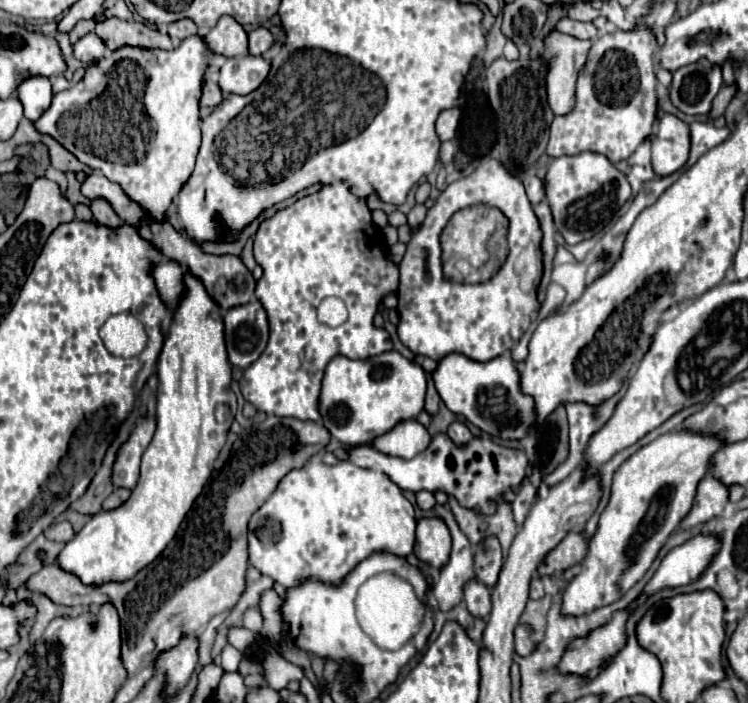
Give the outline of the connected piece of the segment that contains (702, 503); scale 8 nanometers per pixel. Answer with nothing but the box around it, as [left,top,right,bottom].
[681,475,729,529]

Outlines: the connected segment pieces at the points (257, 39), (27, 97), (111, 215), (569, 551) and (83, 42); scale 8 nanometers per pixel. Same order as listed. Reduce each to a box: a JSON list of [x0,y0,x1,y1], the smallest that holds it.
[[249,27,273,55],[19,77,53,121],[91,199,123,229],[537,531,587,575],[75,33,105,63]]

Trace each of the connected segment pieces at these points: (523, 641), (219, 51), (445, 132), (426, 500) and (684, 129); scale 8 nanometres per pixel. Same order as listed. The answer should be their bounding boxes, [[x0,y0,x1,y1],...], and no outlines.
[[515,623,533,655],[205,15,247,57],[437,107,461,141],[417,491,435,511],[651,115,689,177]]

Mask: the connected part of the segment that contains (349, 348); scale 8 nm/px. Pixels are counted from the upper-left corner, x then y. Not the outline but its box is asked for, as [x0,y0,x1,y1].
[239,187,399,421]

